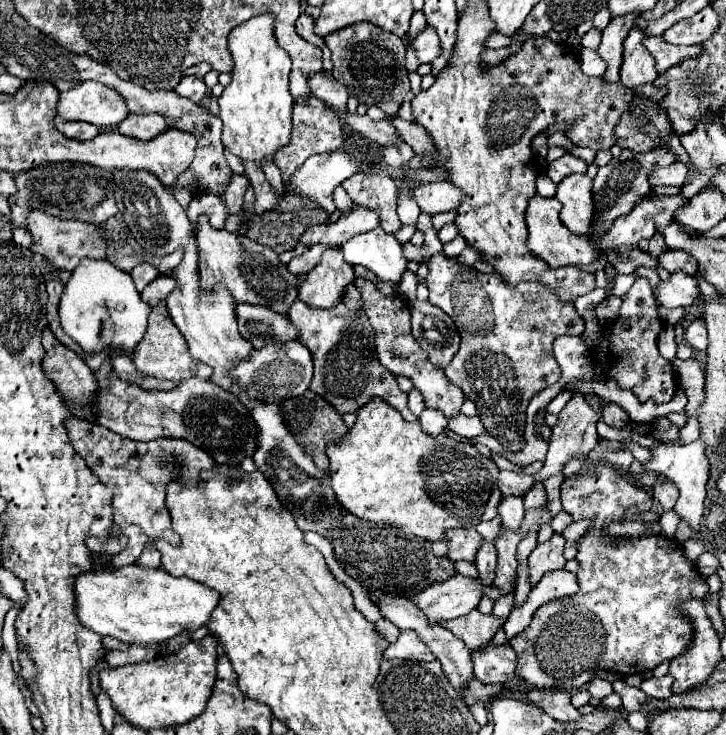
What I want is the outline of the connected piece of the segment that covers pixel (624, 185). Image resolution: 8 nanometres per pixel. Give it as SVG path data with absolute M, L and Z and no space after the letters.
M665 147L661 149L653 149L649 153L633 153L633 151L627 151L623 149L623 153L617 157L617 159L611 159L605 167L599 167L599 173L597 177L593 179L593 199L595 199L595 235L591 235L595 247L601 249L599 245L599 237L605 235L605 231L611 227L613 219L631 211L633 205L639 201L637 197L639 195L647 195L647 191L651 191L651 187L643 185L647 183L649 175L653 173L655 169L655 163L657 167L665 167L665 165L671 165L679 161L677 155Z

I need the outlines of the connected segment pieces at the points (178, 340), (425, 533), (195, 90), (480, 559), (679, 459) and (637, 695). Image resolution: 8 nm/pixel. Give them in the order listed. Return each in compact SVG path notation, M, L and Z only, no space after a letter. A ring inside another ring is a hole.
M157 277L153 279L143 291L141 291L141 299L145 303L151 305L151 315L149 315L149 325L147 325L147 331L145 331L145 337L139 341L139 345L135 347L131 359L133 359L133 365L137 367L137 371L145 377L155 377L155 379L169 379L169 381L183 381L183 379L189 379L189 377L203 377L203 379L209 379L211 375L211 367L207 367L205 363L193 359L189 355L189 347L187 347L187 341L183 339L183 335L179 333L179 329L171 323L171 317L167 315L167 309L165 309L165 303L163 299L171 293L171 289L175 287L175 279L171 277Z
M371 399L357 411L355 425L349 427L337 443L327 445L327 457L331 461L329 475L337 501L359 519L407 529L407 533L425 541L437 541L445 539L445 531L449 527L475 527L497 515L495 505L501 499L501 491L497 487L497 465L483 457L475 445L455 441L445 433L437 437L427 435L419 421L403 421L401 415L383 399Z
M185 75L179 85L175 87L175 93L179 93L181 97L187 97L191 99L193 103L199 103L203 99L203 95L207 93L207 87L203 83L203 79L197 79L197 77L189 77Z
M483 541L479 551L477 551L477 559L475 565L479 569L479 579L483 579L483 583L491 585L493 577L495 577L495 563L497 563L497 551L493 547L493 543Z
M697 439L689 445L677 445L677 443L655 443L651 447L653 459L644 465L646 471L661 473L671 480L679 490L679 499L673 507L673 511L685 519L693 529L701 529L701 515L703 515L703 501L705 501L705 485L709 479L709 461L705 457L705 443L703 439ZM685 455L699 459L699 461L689 461Z
M621 679L613 681L613 691L621 695L623 707L625 707L627 711L639 711L639 709L641 709L641 703L647 699L647 695L643 695L641 689L629 687L629 685L627 685L625 681L621 681Z

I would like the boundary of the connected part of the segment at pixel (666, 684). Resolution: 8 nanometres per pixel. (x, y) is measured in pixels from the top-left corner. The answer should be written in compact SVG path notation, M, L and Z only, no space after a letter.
M665 675L665 677L651 677L651 679L645 679L641 683L641 689L649 695L649 697L655 697L655 699L667 699L673 691L671 691L671 675Z

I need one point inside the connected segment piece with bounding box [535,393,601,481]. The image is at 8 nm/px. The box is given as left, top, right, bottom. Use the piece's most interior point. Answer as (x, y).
(575, 433)

